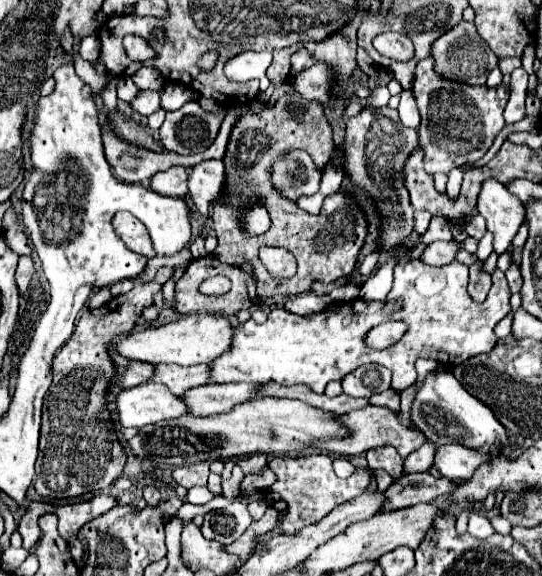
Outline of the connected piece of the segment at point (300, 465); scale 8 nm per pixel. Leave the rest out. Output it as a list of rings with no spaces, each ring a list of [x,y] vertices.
[[[307,453],[305,457],[297,457],[297,459],[295,457],[275,457],[269,463],[269,467],[277,475],[273,491],[279,493],[281,499],[287,501],[289,505],[289,517],[279,519],[279,527],[283,529],[285,535],[291,535],[291,531],[299,531],[299,527],[317,523],[339,503],[345,503],[351,497],[363,493],[367,485],[371,483],[369,469],[357,469],[349,479],[339,479],[331,463],[333,463],[331,457],[323,453]]]

